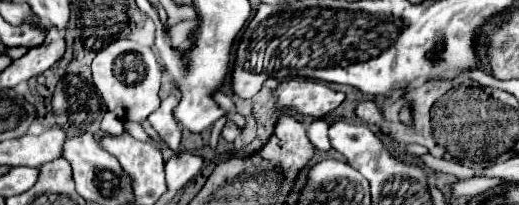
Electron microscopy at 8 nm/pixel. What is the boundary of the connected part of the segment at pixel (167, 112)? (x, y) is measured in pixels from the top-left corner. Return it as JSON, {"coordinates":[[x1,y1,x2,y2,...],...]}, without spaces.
{"coordinates":[[174,95,166,97,166,99,160,103,160,107,158,107,154,113,150,113,150,117,148,117,150,125,158,131,158,135,160,135,172,149,176,149,176,151,178,151,178,147,180,147,180,135,182,135,180,125,178,125,178,121,176,121,176,117,174,117,174,109,176,109,178,101,180,101,180,99,174,97]]}

